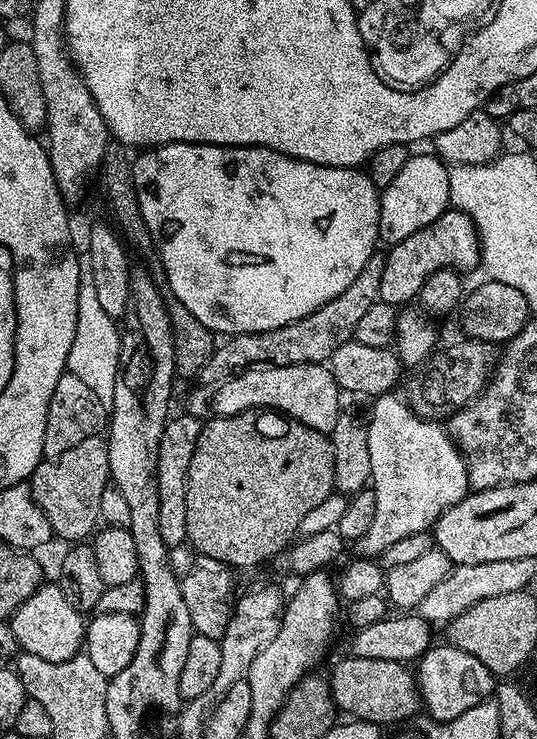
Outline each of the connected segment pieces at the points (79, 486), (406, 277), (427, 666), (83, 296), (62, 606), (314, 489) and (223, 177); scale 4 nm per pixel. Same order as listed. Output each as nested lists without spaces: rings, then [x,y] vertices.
[[[99,435],[86,438],[78,446],[66,450],[57,461],[41,461],[28,479],[32,497],[46,515],[53,533],[67,542],[83,541],[95,531],[100,520],[102,490],[109,482],[108,445]]]
[[[447,210],[443,214],[430,222],[428,226],[423,226],[420,230],[414,231],[408,238],[403,238],[397,244],[391,245],[384,256],[384,269],[382,270],[382,286],[380,287],[380,300],[386,304],[404,306],[407,300],[415,301],[420,295],[422,286],[430,274],[434,274],[443,268],[454,268],[465,270],[464,268],[481,267],[480,238],[476,232],[475,222],[465,212],[457,210]]]
[[[447,642],[433,643],[420,657],[414,668],[416,684],[420,687],[423,711],[433,716],[433,721],[447,722],[458,718],[468,708],[489,699],[494,692],[494,677],[478,658],[458,650]]]
[[[81,275],[78,290],[78,326],[74,330],[74,342],[68,347],[67,371],[74,373],[98,398],[98,402],[106,410],[111,409],[114,402],[114,382],[118,378],[118,362],[120,361],[121,329],[117,321],[102,310],[94,291],[94,282]]]
[[[41,583],[40,589],[10,617],[12,633],[17,645],[30,654],[38,654],[38,658],[46,658],[46,662],[66,662],[70,658],[81,655],[84,647],[85,617],[62,594],[59,583]]]
[[[258,410],[234,414],[233,416],[213,415],[212,421],[205,423],[198,434],[198,442],[194,446],[194,454],[190,458],[190,470],[188,471],[188,485],[186,486],[186,534],[187,543],[193,544],[199,555],[206,558],[218,558],[218,562],[228,565],[233,570],[239,568],[256,568],[267,560],[272,560],[281,555],[297,539],[302,518],[306,513],[314,510],[322,498],[333,495],[336,483],[334,482],[334,450],[331,439],[325,433],[314,430],[302,422],[291,418],[285,419],[279,432],[268,432],[262,426],[263,413]]]
[[[161,144],[159,148],[149,148],[139,153],[140,157],[132,160],[132,177],[134,178],[134,190],[138,194],[138,206],[142,218],[148,227],[148,233],[152,236],[155,255],[160,255],[160,264],[164,267],[164,276],[168,279],[167,291],[173,292],[175,303],[186,306],[186,310],[190,310],[190,314],[194,314],[194,318],[198,318],[198,322],[202,322],[202,326],[206,326],[214,334],[231,334],[241,336],[247,332],[265,332],[266,330],[274,330],[278,326],[286,326],[290,322],[294,322],[298,318],[302,318],[306,314],[310,314],[314,310],[318,310],[322,306],[326,306],[326,302],[330,302],[330,298],[338,298],[338,294],[342,294],[342,290],[346,290],[346,286],[350,286],[350,282],[354,282],[354,278],[358,278],[358,274],[362,270],[362,266],[366,266],[366,262],[377,251],[376,244],[380,240],[379,236],[379,212],[381,193],[378,191],[376,183],[368,177],[367,171],[360,168],[335,168],[334,166],[322,166],[314,162],[306,162],[305,160],[296,160],[293,156],[287,156],[281,152],[275,152],[269,148],[229,148],[227,144]]]

